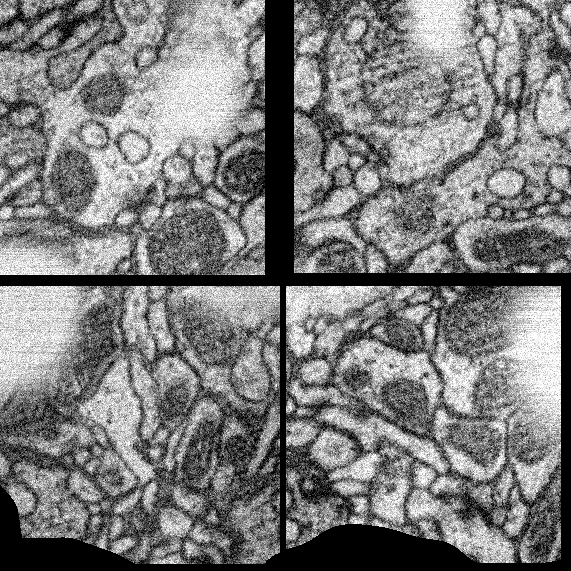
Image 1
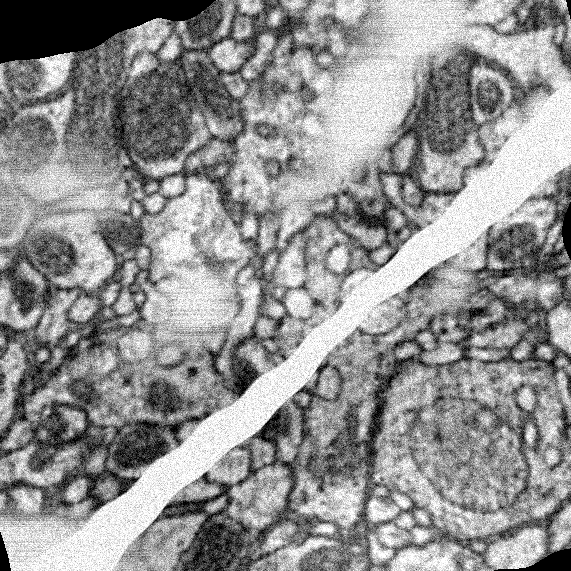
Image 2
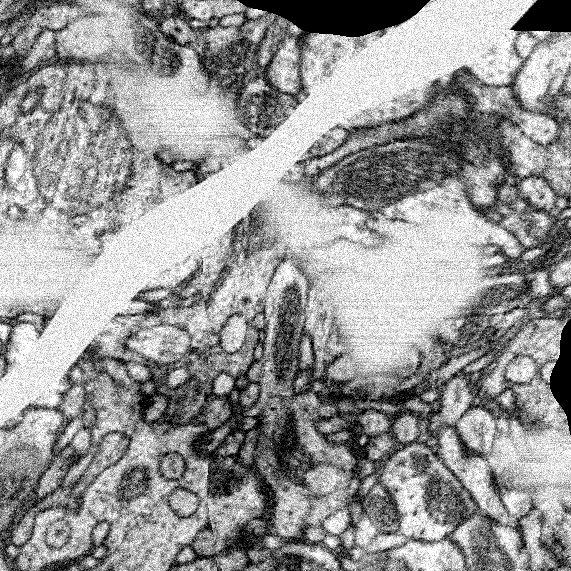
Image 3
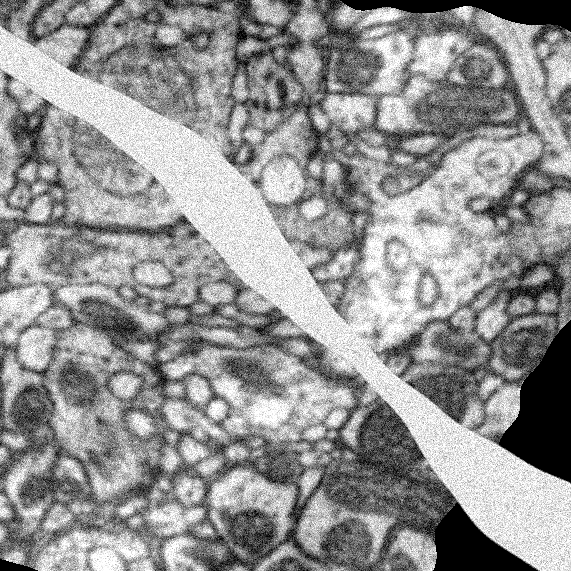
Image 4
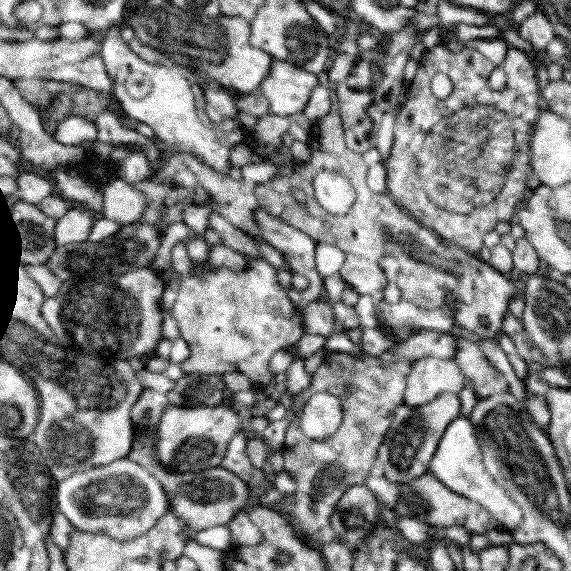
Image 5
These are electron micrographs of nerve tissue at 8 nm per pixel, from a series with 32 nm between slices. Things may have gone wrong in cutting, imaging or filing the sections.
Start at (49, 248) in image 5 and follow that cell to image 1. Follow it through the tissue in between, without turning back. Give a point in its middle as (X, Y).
(244, 168)

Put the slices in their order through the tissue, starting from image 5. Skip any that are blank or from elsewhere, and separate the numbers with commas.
5, 2, 4, 3, 1

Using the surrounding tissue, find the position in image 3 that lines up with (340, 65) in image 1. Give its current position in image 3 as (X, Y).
(67, 79)

